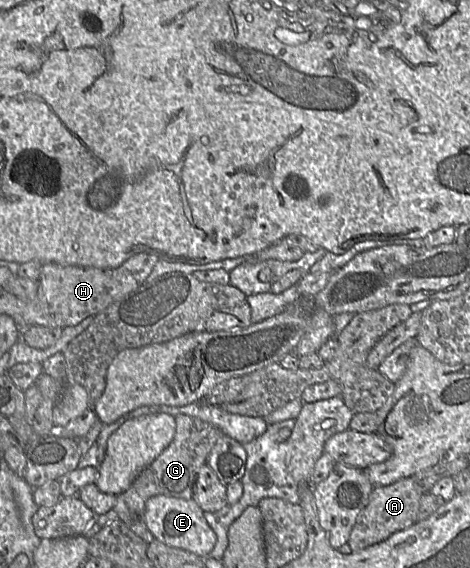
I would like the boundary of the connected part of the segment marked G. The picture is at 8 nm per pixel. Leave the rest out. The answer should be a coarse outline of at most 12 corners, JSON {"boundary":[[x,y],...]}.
{"boundary":[[175,416],[172,442],[117,496],[118,519],[147,543],[147,500],[191,499],[223,435]]}

